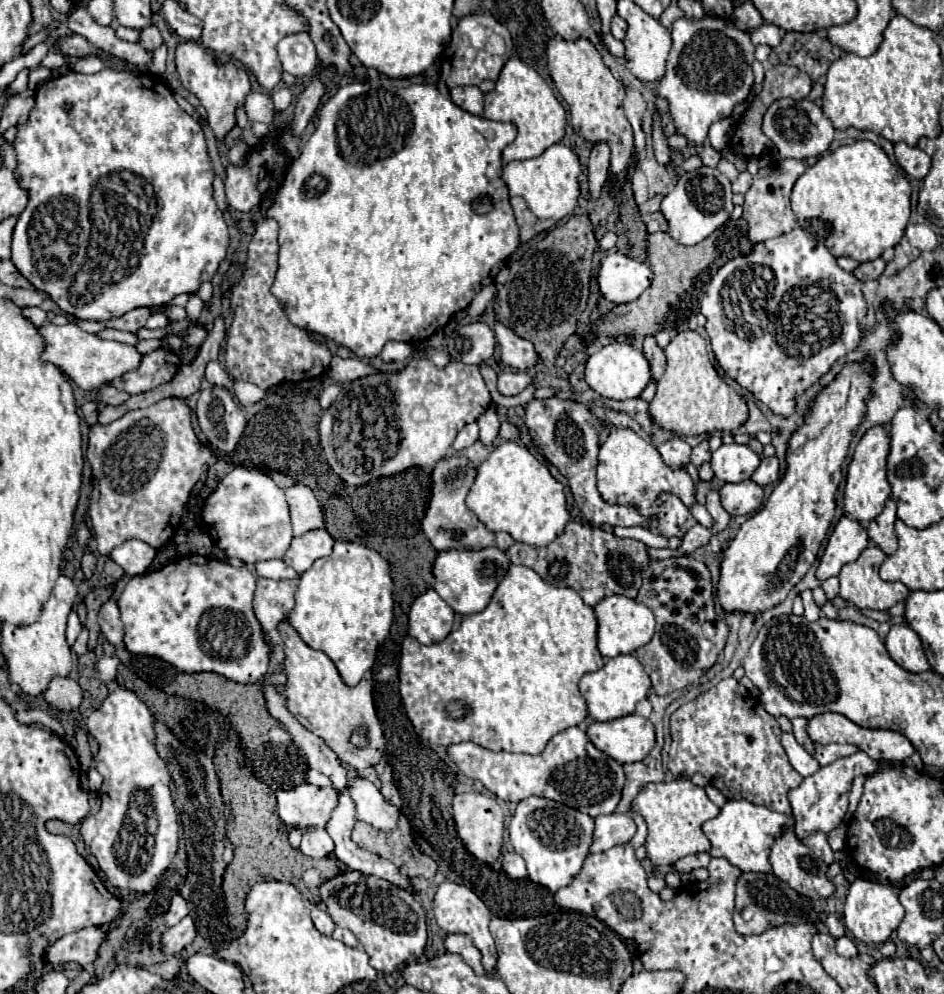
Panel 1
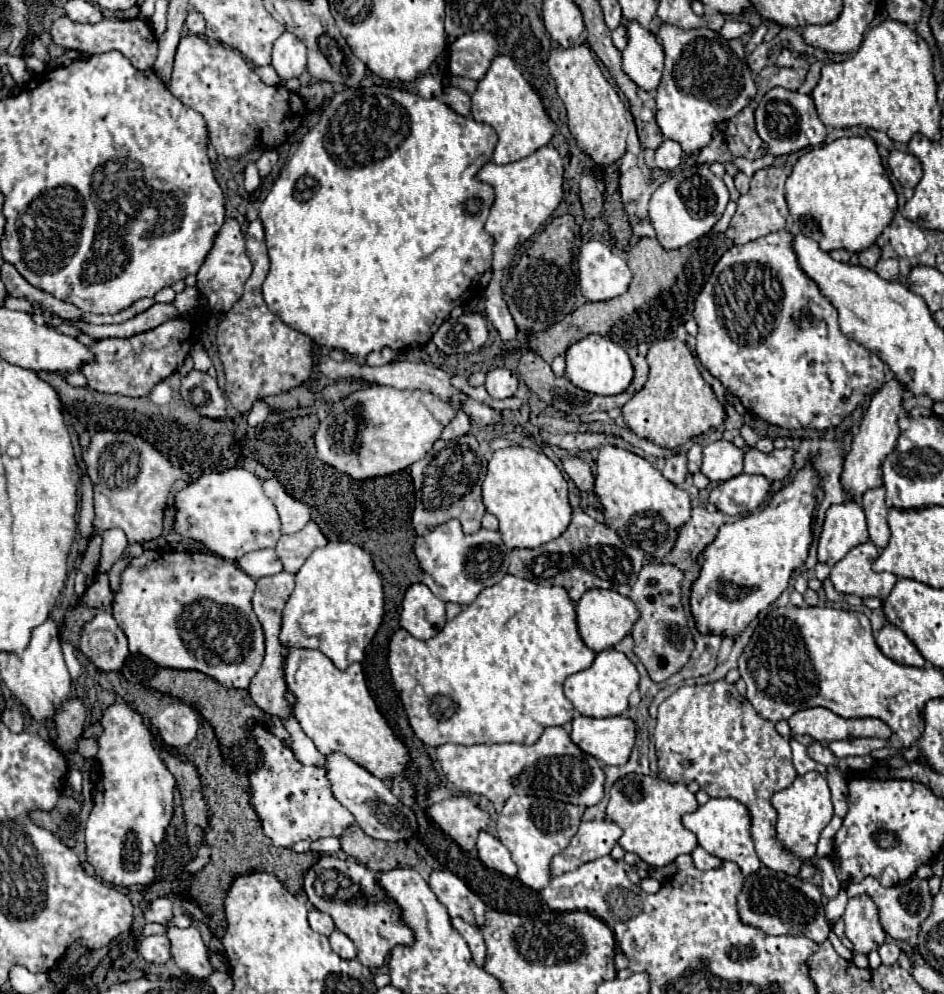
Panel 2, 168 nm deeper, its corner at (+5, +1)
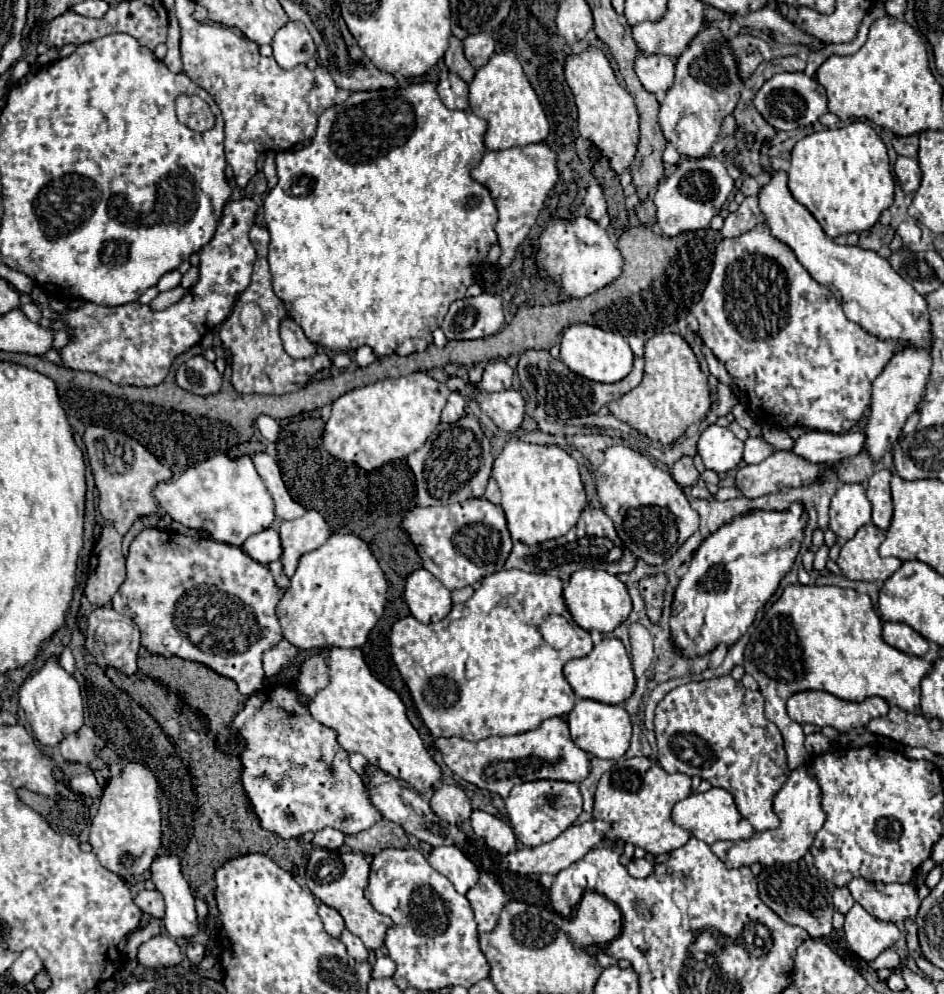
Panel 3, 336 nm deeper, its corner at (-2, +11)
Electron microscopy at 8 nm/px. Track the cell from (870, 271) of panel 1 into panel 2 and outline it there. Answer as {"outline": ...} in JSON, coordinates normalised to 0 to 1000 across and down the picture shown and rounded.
{"outline":[[[924,245],[922,249],[917,249],[917,252],[913,252],[913,254],[907,256],[907,264],[913,266],[915,270],[917,270],[917,268],[919,268],[919,270],[926,270],[930,262],[932,262],[932,249],[930,249],[928,245]]]}

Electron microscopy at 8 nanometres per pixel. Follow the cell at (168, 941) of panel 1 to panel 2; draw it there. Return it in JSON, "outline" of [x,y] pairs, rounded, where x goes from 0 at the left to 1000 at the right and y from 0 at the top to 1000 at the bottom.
{"outline":[[[174,940],[157,942],[148,950],[148,962],[157,970],[174,970],[180,964],[180,948]]]}

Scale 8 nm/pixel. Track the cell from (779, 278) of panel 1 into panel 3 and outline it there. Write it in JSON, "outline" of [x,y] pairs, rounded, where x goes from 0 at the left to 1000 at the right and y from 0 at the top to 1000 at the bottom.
{"outline":[[[813,225],[800,227],[798,231],[793,231],[787,237],[764,241],[764,245],[757,252],[755,274],[751,278],[751,286],[749,286],[747,294],[743,296],[743,302],[736,306],[734,316],[740,322],[740,338],[743,338],[745,346],[762,360],[762,364],[768,366],[770,374],[779,380],[779,386],[791,398],[796,414],[800,414],[804,419],[810,419],[815,425],[825,423],[827,427],[832,427],[827,431],[855,429],[855,431],[861,431],[861,433],[874,433],[874,435],[885,435],[885,437],[891,437],[891,435],[897,435],[899,431],[904,431],[908,427],[908,423],[914,419],[914,414],[921,408],[921,404],[923,404],[923,388],[925,388],[927,380],[935,374],[935,370],[946,360],[948,350],[950,350],[948,344],[935,344],[931,340],[925,340],[916,332],[912,332],[908,326],[901,326],[895,320],[893,308],[887,304],[887,300],[874,288],[870,288],[868,284],[863,284],[859,280],[859,276],[849,268],[849,264],[844,262],[840,252],[834,245],[829,245],[827,241],[823,241],[817,235]]]}

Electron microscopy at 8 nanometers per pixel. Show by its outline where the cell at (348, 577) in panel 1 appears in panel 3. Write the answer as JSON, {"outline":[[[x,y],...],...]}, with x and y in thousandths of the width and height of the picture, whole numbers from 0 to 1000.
{"outline":[[[353,537],[336,553],[321,557],[308,590],[293,608],[293,622],[304,646],[317,654],[385,650],[404,622],[410,604],[410,584],[391,549],[376,537]]]}

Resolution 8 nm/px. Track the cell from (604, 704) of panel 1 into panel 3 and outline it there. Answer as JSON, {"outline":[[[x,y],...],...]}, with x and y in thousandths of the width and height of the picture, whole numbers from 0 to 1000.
{"outline":[[[639,642],[620,662],[603,664],[596,676],[611,702],[624,702],[639,708],[660,708],[673,694],[668,660],[656,642]]]}

